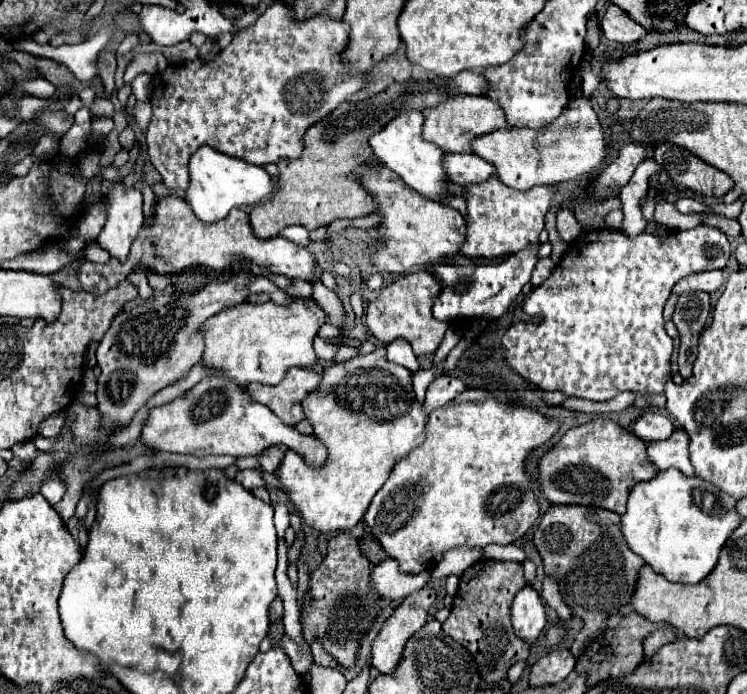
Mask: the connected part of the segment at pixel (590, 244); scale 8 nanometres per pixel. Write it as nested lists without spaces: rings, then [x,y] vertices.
[[[699,224],[693,230],[685,230],[685,232],[675,232],[669,234],[667,238],[659,238],[655,234],[647,234],[641,232],[637,236],[629,236],[621,230],[593,230],[593,232],[583,232],[577,240],[573,240],[569,244],[569,250],[565,252],[563,260],[555,266],[555,270],[551,272],[551,276],[537,288],[533,288],[533,292],[525,298],[523,302],[523,312],[527,314],[525,322],[513,324],[505,336],[503,336],[503,348],[507,352],[507,360],[509,364],[529,382],[537,384],[543,390],[561,390],[567,396],[579,396],[579,398],[587,398],[587,400],[611,400],[613,396],[617,396],[619,392],[631,390],[631,392],[643,392],[645,396],[649,394],[661,394],[663,386],[665,386],[665,376],[669,372],[669,358],[673,352],[673,340],[667,336],[665,326],[663,326],[663,308],[665,302],[671,294],[671,288],[685,276],[691,274],[699,274],[699,272],[709,272],[709,270],[717,270],[717,268],[725,268],[727,260],[729,260],[731,248],[729,248],[729,240],[727,236],[711,226],[703,226]]]

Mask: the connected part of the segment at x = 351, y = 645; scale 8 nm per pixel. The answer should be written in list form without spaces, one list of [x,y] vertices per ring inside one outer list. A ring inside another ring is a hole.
[[[341,532],[329,540],[329,552],[325,562],[311,574],[311,608],[301,612],[305,640],[311,642],[317,636],[323,648],[343,666],[351,668],[355,662],[355,650],[359,638],[369,630],[377,616],[379,598],[369,590],[369,560],[359,552],[359,544],[353,536]]]

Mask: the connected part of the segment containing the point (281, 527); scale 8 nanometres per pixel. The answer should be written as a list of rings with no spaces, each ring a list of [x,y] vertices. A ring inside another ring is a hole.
[[[285,504],[275,506],[275,528],[277,528],[277,538],[279,542],[285,540],[285,530],[289,528],[289,510]]]

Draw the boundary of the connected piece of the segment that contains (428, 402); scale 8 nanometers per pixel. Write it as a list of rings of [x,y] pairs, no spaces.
[[[439,376],[427,390],[427,398],[423,404],[423,412],[431,414],[433,410],[445,406],[449,400],[453,400],[453,396],[457,396],[459,392],[463,392],[463,382],[459,378],[451,378],[451,376]]]

